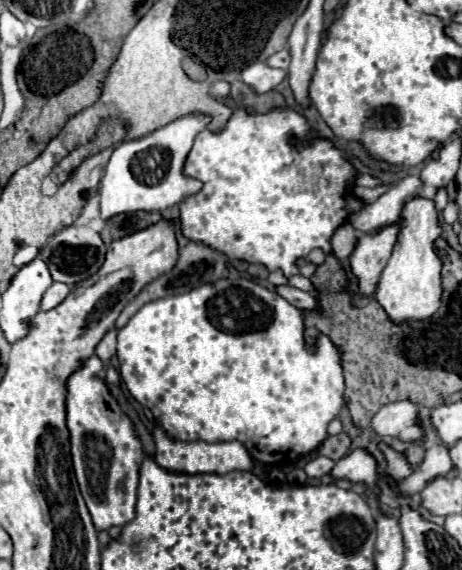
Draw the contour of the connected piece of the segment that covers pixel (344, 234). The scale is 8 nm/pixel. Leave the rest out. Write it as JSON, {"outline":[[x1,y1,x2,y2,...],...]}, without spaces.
{"outline":[[346,222,344,226,340,226,340,230,336,230,336,234,332,234,332,252,340,258,340,260,346,260,352,250,354,250,354,244,356,244,356,230]]}

